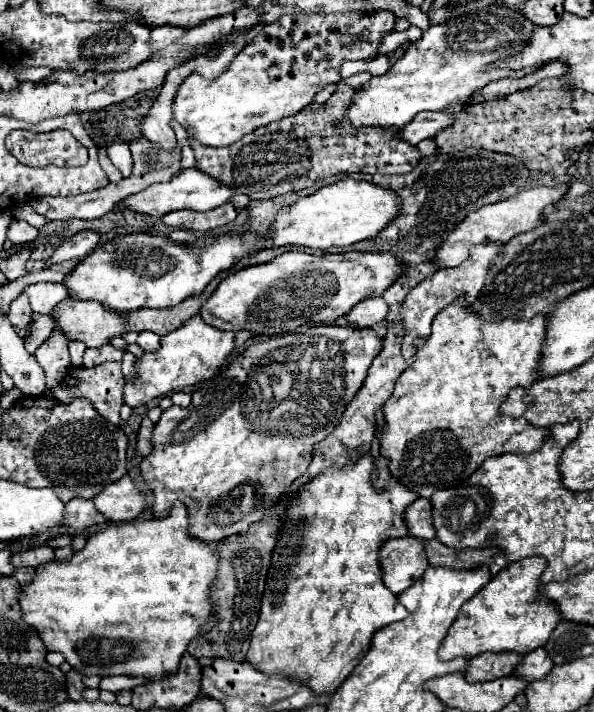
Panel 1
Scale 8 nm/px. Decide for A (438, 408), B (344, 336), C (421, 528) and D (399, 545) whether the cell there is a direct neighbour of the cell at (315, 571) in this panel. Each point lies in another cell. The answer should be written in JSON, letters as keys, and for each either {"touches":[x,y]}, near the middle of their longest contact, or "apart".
{"A":{"touches":[396,476]},"B":{"touches":[282,497]},"C":{"touches":[404,514]},"D":{"touches":[381,565]}}

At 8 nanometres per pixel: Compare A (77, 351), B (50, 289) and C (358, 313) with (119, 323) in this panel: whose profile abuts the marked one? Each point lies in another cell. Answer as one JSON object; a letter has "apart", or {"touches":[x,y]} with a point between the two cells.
{"A":{"touches":[79,340]},"B":{"touches":[59,302]},"C":"apart"}

